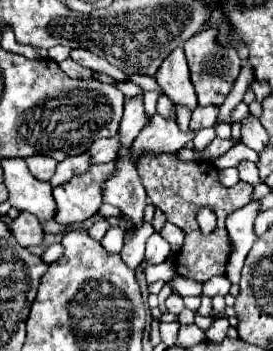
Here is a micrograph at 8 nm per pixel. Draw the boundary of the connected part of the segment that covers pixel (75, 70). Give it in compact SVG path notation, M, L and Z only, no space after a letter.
M71 58L63 60L59 66L61 66L61 70L63 70L69 78L79 78L79 80L91 80L91 78L93 78L93 72L91 72L91 70L79 66L79 64L73 62Z

